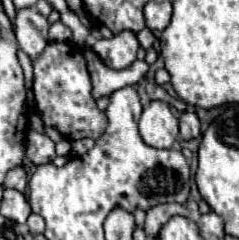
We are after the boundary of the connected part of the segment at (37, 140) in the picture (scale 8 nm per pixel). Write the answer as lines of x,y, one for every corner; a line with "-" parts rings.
30,130
28,132
28,138
26,138
26,156
36,164
50,164
54,158
56,158
56,150
54,150
54,142
46,136
46,134
40,134
36,130

